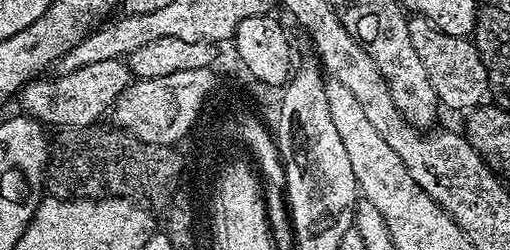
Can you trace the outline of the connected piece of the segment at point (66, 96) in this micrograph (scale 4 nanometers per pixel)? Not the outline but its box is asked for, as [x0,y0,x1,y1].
[20,59,131,129]

